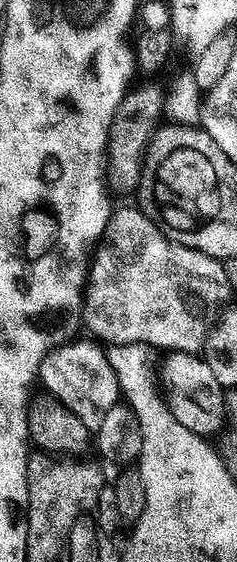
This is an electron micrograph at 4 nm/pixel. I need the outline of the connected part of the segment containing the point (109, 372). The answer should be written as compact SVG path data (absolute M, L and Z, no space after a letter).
M79 338L74 342L63 342L48 352L39 367L38 383L40 385L44 384L44 386L47 387L44 389L46 389L46 391L50 393L59 404L75 414L87 428L96 430L103 423L105 414L108 414L109 410L113 410L115 405L120 403L121 385L119 385L115 378L117 373L116 369L111 369L110 366L107 365L106 358L101 356L91 346L92 341L90 339L87 340Z

